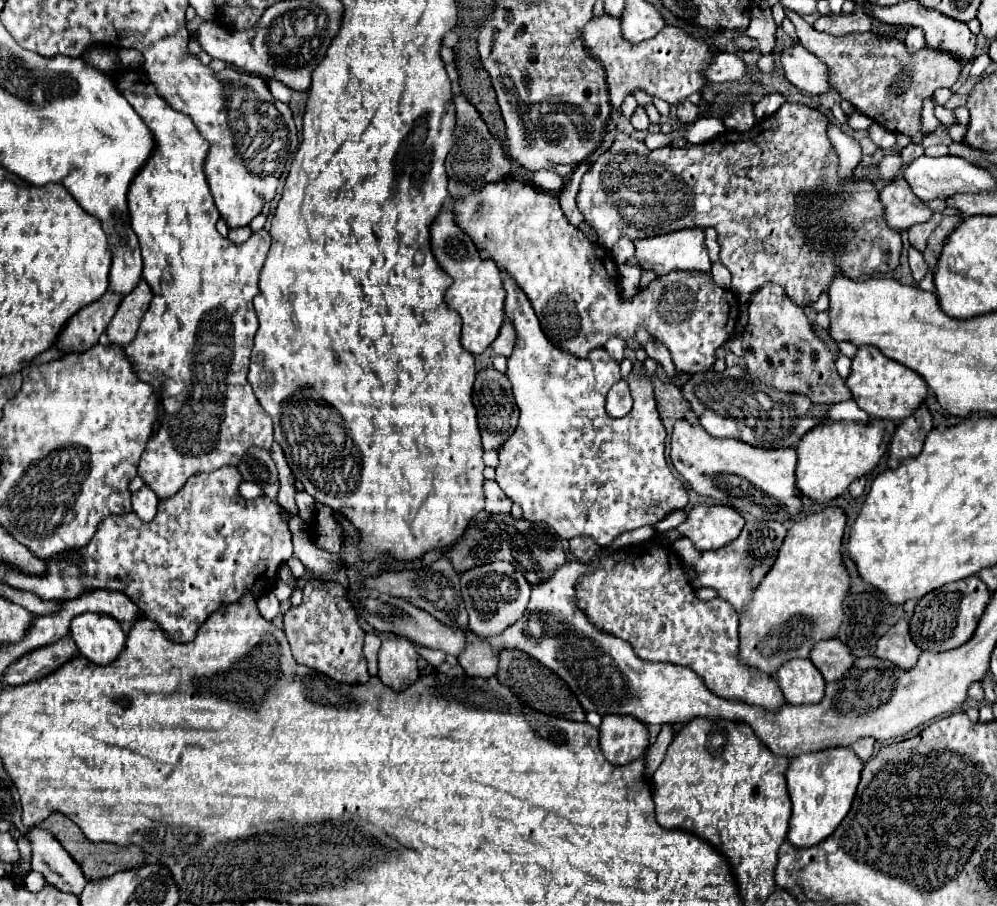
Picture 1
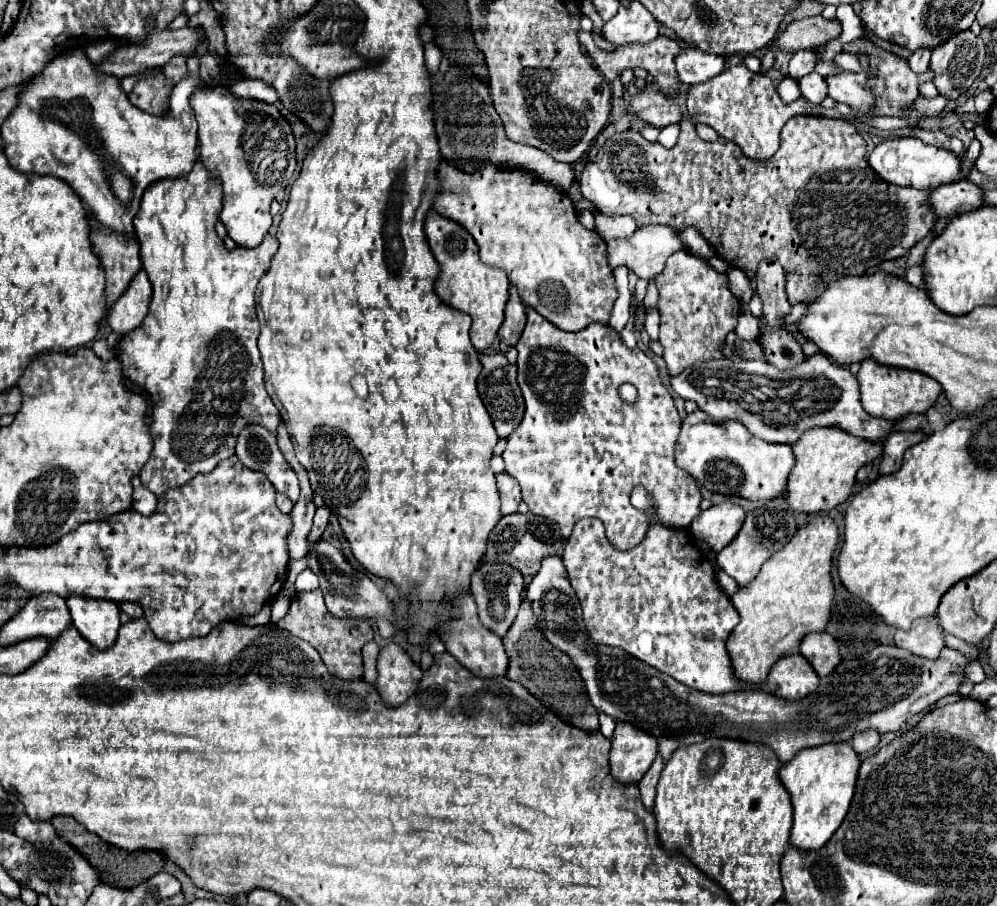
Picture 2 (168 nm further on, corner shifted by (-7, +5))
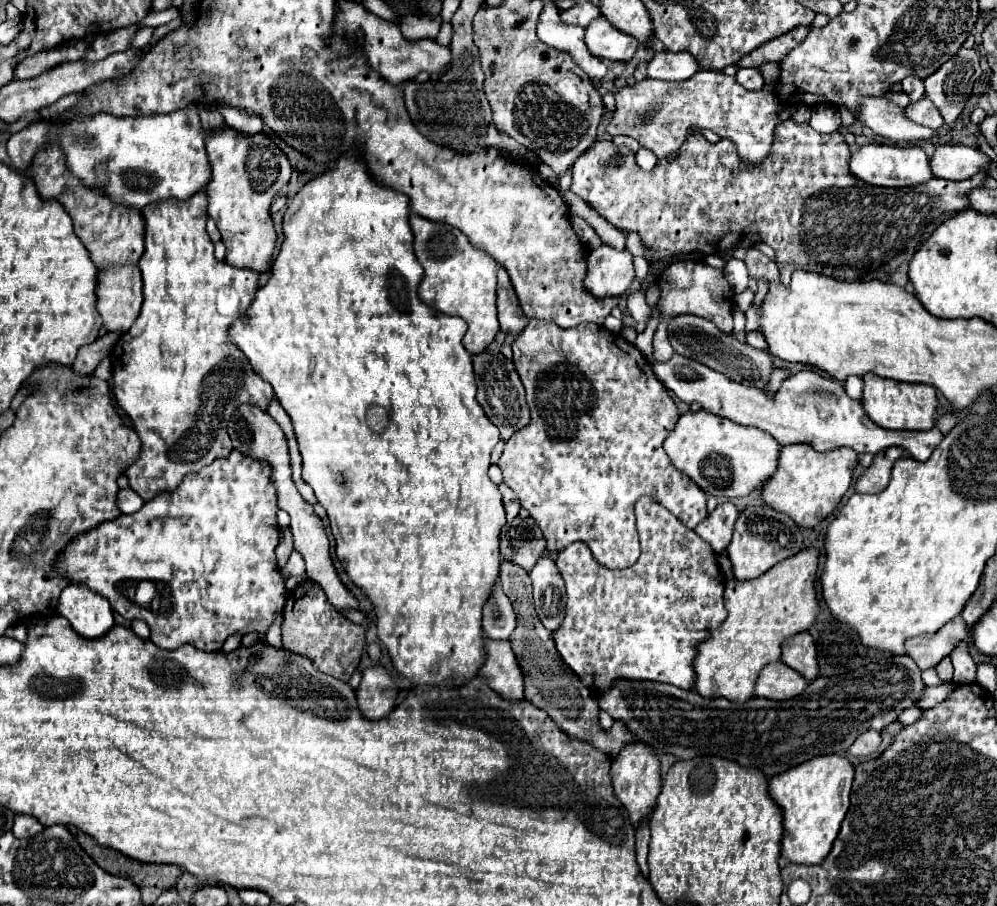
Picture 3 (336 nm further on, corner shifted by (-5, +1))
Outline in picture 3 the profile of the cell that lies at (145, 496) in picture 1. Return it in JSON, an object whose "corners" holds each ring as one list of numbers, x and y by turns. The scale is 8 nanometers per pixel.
{"corners":[[125,488,125,490,119,490,119,492,117,492,117,508,119,508,123,514,133,514,133,512,137,512,141,506,143,506,143,500,141,500,139,494,133,492,131,488]]}

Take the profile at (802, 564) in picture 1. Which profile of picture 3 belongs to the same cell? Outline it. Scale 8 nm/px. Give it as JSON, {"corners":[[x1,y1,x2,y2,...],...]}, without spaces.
{"corners":[[809,548,773,566,755,580,731,580,725,584,725,622,701,642,695,656,695,686,703,698,727,698,747,702,763,666,781,658,781,642,805,632,819,614,815,596,815,572,819,552]]}

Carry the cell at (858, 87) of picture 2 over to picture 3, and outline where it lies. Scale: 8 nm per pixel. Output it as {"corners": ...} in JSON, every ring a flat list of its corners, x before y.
{"corners":[[863,98,859,118,875,134,897,142,919,144,931,140,933,136,933,128,911,122,909,118,905,118,905,108,887,98]]}

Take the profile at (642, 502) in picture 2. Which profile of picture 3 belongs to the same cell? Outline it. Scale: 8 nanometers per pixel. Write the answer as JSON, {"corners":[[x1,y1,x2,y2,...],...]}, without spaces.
{"corners":[[647,496,639,498,635,514,641,536,641,556,631,568,607,570,597,566,583,542,571,544,557,556,557,568,563,574,567,588,567,606,559,630,553,632,553,640,563,662,595,696,607,690,613,680,621,678,663,682,685,690,693,688,693,656,697,654,697,646,727,618,723,606,725,582,713,548,705,540,697,538,697,534,681,524,669,510]]}

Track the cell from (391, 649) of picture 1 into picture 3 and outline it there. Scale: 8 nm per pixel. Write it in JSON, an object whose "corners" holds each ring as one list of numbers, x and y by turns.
{"corners":[[371,666,363,670,363,678,355,694,357,694,357,706,363,718,381,720,391,712,395,704,397,688,391,676,381,666]]}

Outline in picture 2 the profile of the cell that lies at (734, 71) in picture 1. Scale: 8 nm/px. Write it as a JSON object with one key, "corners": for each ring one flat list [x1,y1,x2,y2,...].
{"corners":[[699,48,681,50,675,58,679,80,685,84,707,82,725,70,725,56,703,52]]}

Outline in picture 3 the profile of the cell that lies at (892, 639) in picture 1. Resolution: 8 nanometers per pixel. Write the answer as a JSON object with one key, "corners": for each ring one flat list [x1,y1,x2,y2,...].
{"corners":[[961,616,953,618,951,622,947,622,939,632,935,632,933,636,923,634,923,636,915,636,911,640,905,642,907,654,915,660,915,664,925,670,925,668,935,668,945,656,949,656,953,652,953,648,957,646,959,640,967,640,971,638,965,626,965,620]]}

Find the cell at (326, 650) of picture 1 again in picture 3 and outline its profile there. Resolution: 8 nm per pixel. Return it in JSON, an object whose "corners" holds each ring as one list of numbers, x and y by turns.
{"corners":[[301,582,287,596,283,608,283,646,293,654,307,656,323,674,335,676,343,682,351,678,359,666,363,648,365,648,365,630,359,624,353,624,341,616,327,600,325,592,317,582]]}

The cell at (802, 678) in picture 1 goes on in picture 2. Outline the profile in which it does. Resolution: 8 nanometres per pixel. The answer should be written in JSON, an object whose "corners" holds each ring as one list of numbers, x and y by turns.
{"corners":[[791,654,775,662,765,684,779,698,805,698,819,688,819,676,801,654]]}

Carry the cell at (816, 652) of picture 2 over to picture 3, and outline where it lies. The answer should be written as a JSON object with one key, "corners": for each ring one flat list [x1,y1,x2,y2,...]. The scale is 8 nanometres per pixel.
{"corners":[[801,632,789,636,781,646,781,662,797,670,805,680,815,680,819,674,817,668,817,650,813,636,809,632]]}

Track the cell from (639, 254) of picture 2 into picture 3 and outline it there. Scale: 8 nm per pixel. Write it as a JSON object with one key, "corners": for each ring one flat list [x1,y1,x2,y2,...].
{"corners":[[603,244,589,252,589,268,585,274,585,290,595,298,611,298,627,292,635,278,633,256,629,250,615,250]]}

